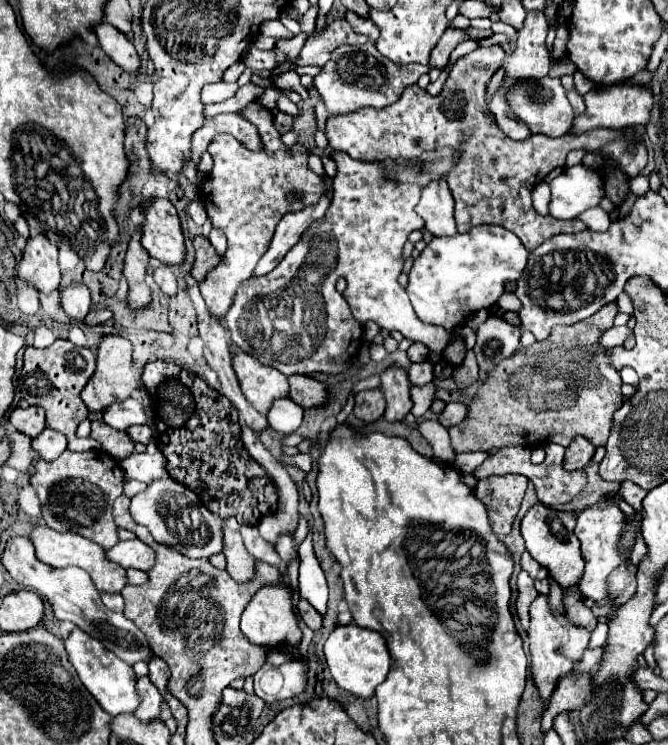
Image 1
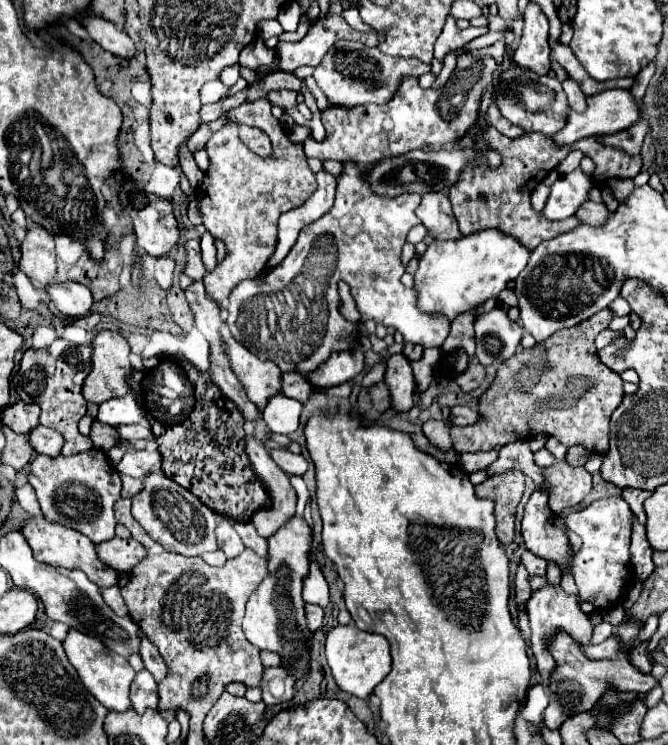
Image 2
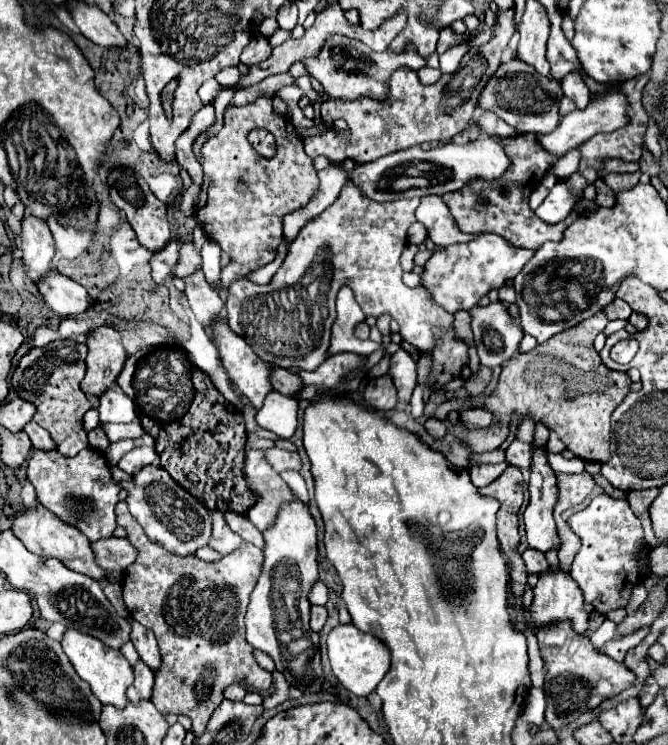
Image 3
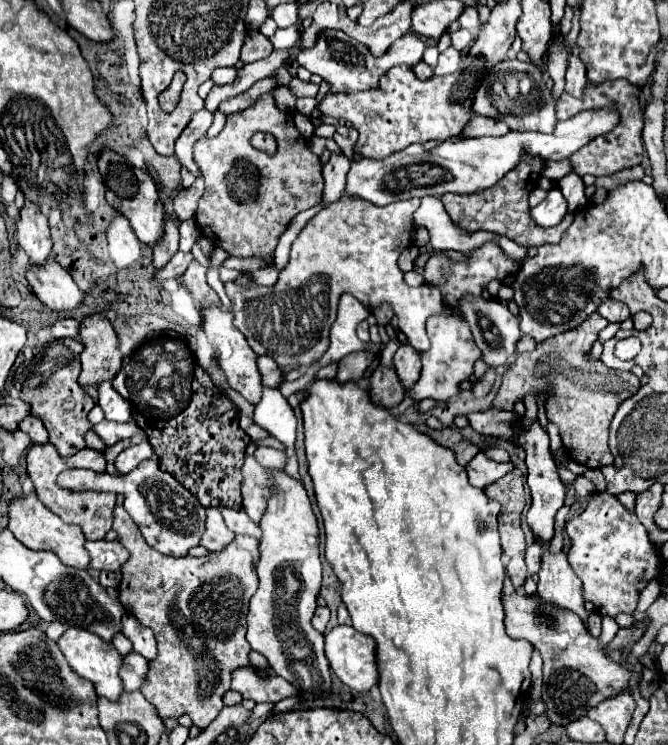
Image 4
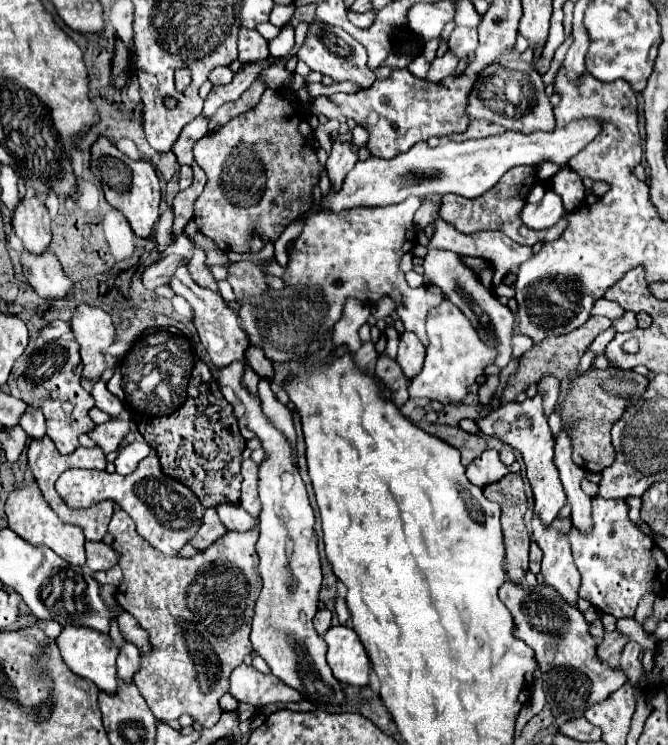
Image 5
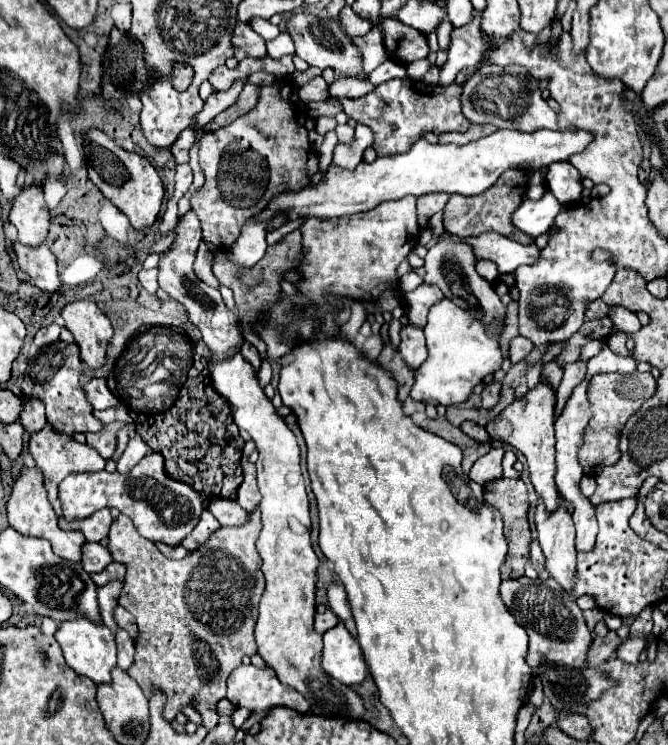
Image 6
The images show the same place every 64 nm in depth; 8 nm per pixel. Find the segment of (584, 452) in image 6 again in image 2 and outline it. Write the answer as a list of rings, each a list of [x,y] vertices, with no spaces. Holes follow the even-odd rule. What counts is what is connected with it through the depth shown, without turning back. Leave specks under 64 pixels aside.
[[[606,308],[574,328],[556,332],[534,348],[518,350],[498,368],[492,386],[482,394],[478,406],[482,420],[474,426],[450,428],[454,450],[484,452],[544,432],[556,436],[568,448],[584,444],[590,454],[604,456],[610,440],[610,416],[624,398],[624,380],[600,362],[594,348],[596,334],[606,330],[610,320],[612,312]]]

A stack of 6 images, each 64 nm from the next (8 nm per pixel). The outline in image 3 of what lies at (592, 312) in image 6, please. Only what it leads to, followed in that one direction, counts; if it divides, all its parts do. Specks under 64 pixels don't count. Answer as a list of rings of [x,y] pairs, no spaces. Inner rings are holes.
[[[614,300],[614,302],[608,304],[602,312],[606,314],[608,320],[628,320],[630,314],[632,314],[630,306],[628,306],[626,302],[622,302],[622,300]]]

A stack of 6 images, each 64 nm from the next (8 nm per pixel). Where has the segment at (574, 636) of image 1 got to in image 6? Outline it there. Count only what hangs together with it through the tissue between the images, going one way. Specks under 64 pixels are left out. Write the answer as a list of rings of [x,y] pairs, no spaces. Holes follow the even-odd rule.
[[[558,492],[558,508],[546,512],[542,502],[536,506],[536,530],[538,542],[546,556],[548,574],[566,590],[570,590],[576,572],[576,548],[574,548],[574,522],[566,508],[566,500]]]

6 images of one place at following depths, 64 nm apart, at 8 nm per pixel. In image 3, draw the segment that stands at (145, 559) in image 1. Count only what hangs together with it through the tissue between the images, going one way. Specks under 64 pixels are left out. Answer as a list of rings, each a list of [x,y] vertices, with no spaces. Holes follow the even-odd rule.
[[[104,538],[92,546],[96,564],[106,572],[124,572],[136,558],[134,546],[126,538]]]

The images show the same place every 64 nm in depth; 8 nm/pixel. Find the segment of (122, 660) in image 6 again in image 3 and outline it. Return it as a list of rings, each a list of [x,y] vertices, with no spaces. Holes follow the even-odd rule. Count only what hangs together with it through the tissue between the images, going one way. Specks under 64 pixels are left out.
[[[140,660],[132,666],[134,672],[134,682],[130,684],[130,688],[126,690],[126,696],[130,702],[138,702],[142,698],[150,698],[152,692],[152,684],[154,684],[154,674],[150,670],[148,664],[142,664]]]

